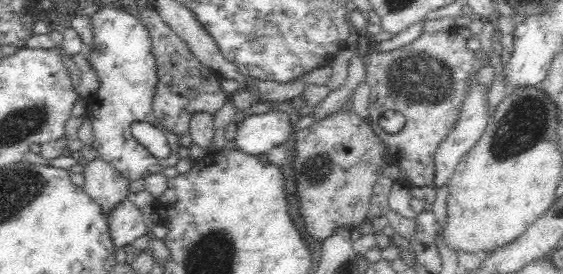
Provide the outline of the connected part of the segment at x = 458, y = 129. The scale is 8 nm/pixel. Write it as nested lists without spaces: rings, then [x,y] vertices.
[[[473,76],[472,93],[468,95],[468,99],[466,99],[466,103],[464,103],[460,117],[457,119],[454,127],[452,127],[452,129],[448,131],[448,135],[440,141],[440,145],[438,145],[436,154],[434,155],[435,175],[433,176],[431,185],[434,191],[438,191],[438,189],[449,185],[450,179],[454,176],[456,167],[460,164],[460,161],[466,156],[466,153],[474,149],[478,141],[480,141],[480,137],[482,137],[485,127],[490,120],[488,114],[486,114],[486,107],[486,94],[482,92],[482,88],[480,88],[475,76]]]

